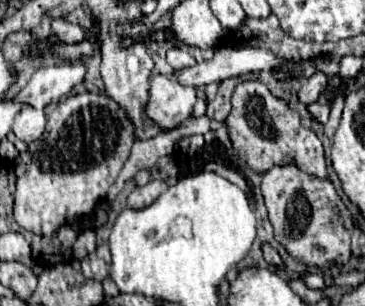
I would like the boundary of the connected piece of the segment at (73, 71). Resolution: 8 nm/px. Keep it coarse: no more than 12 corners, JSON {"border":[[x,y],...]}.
{"border":[[82,61],[40,67],[16,101],[44,109],[86,77]]}

